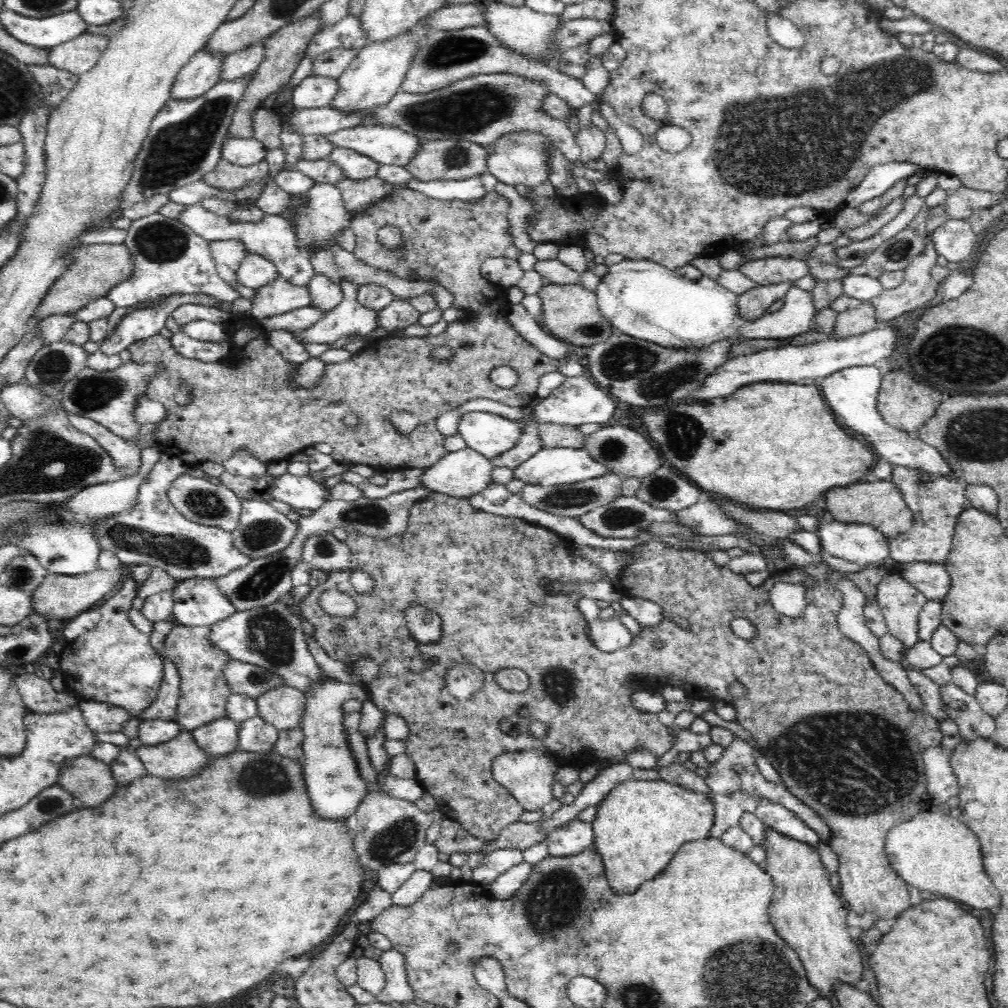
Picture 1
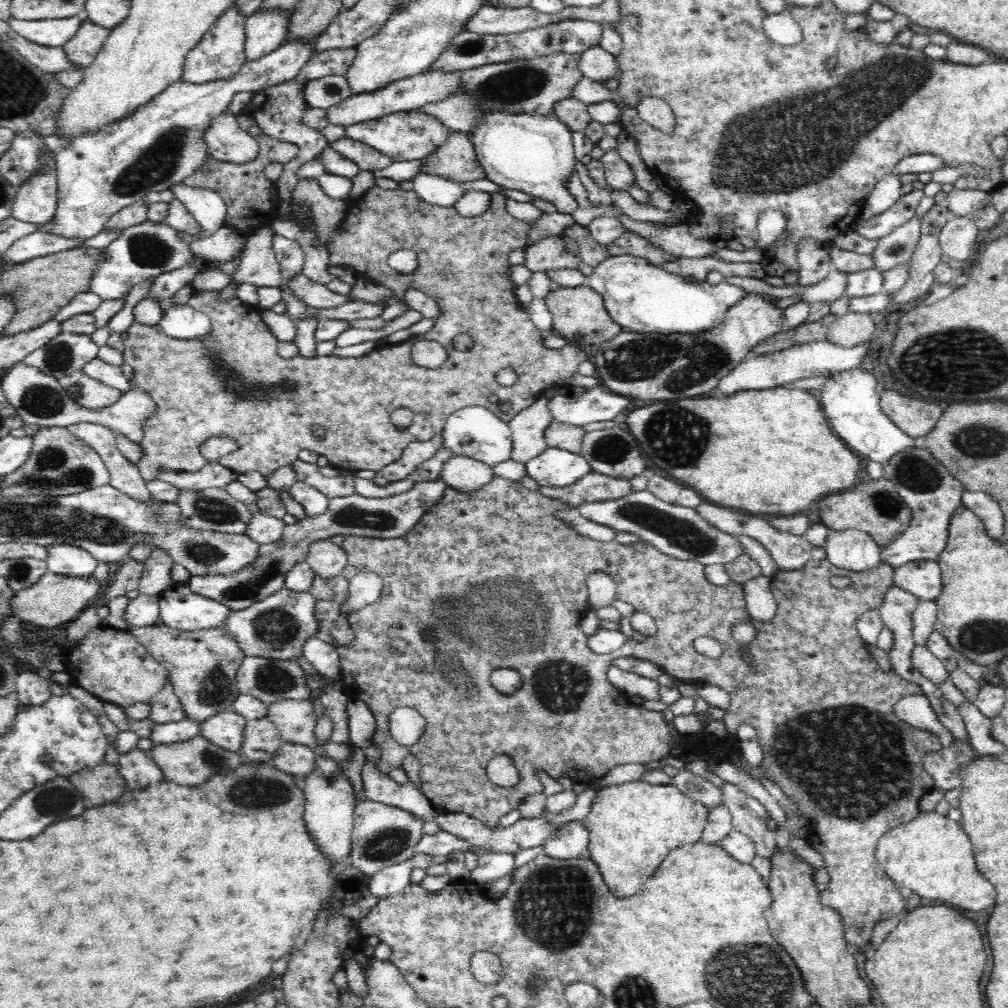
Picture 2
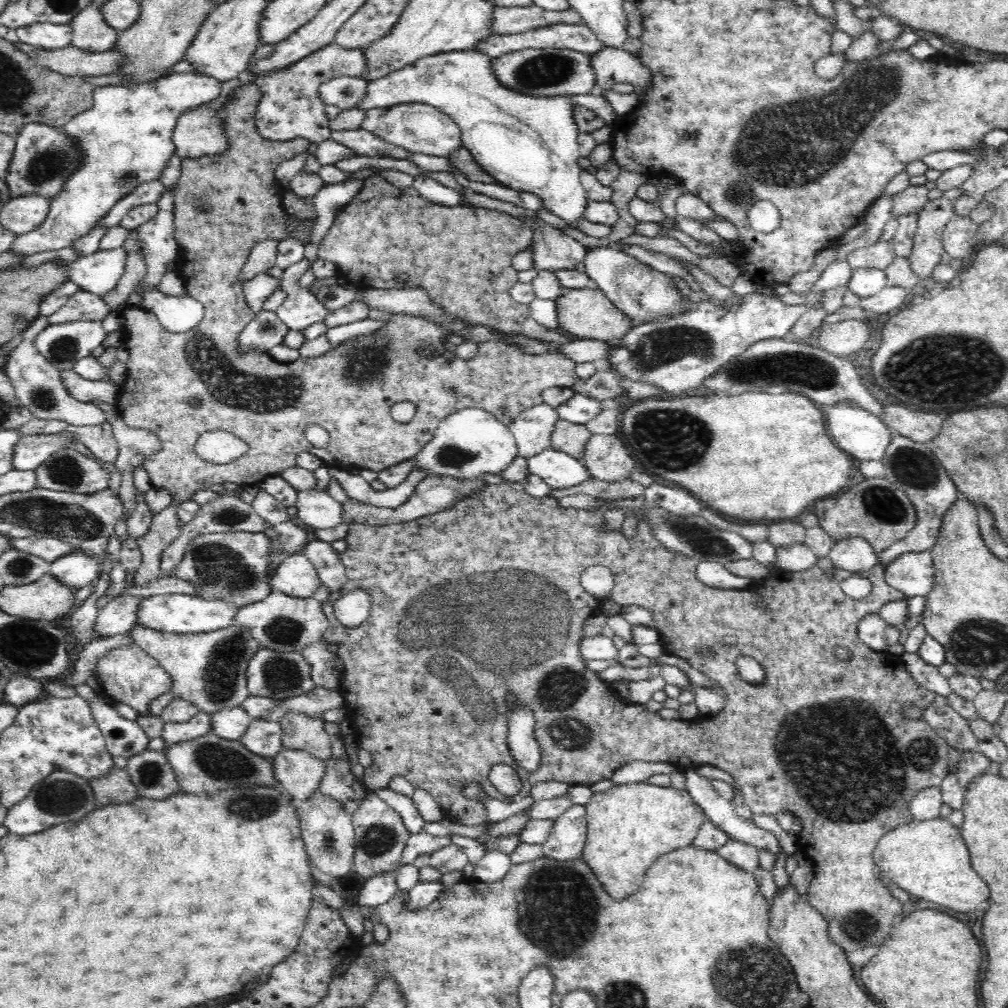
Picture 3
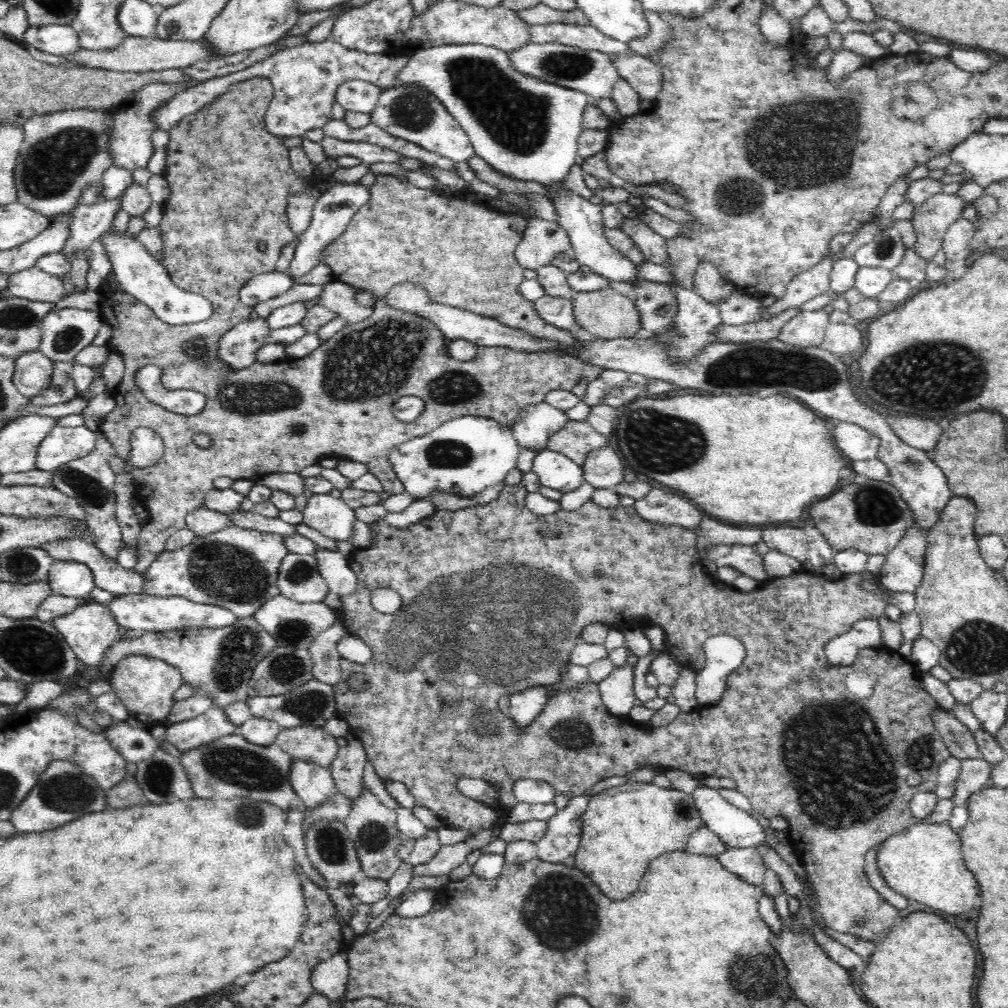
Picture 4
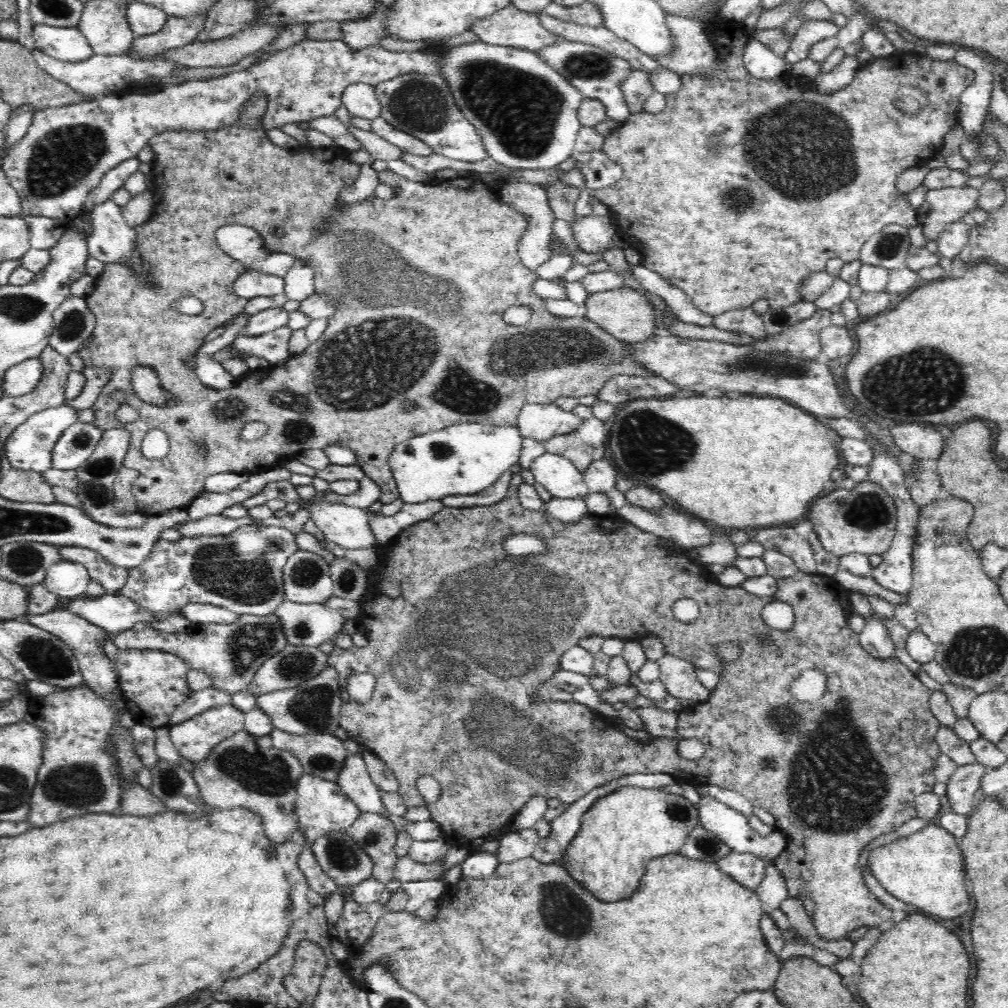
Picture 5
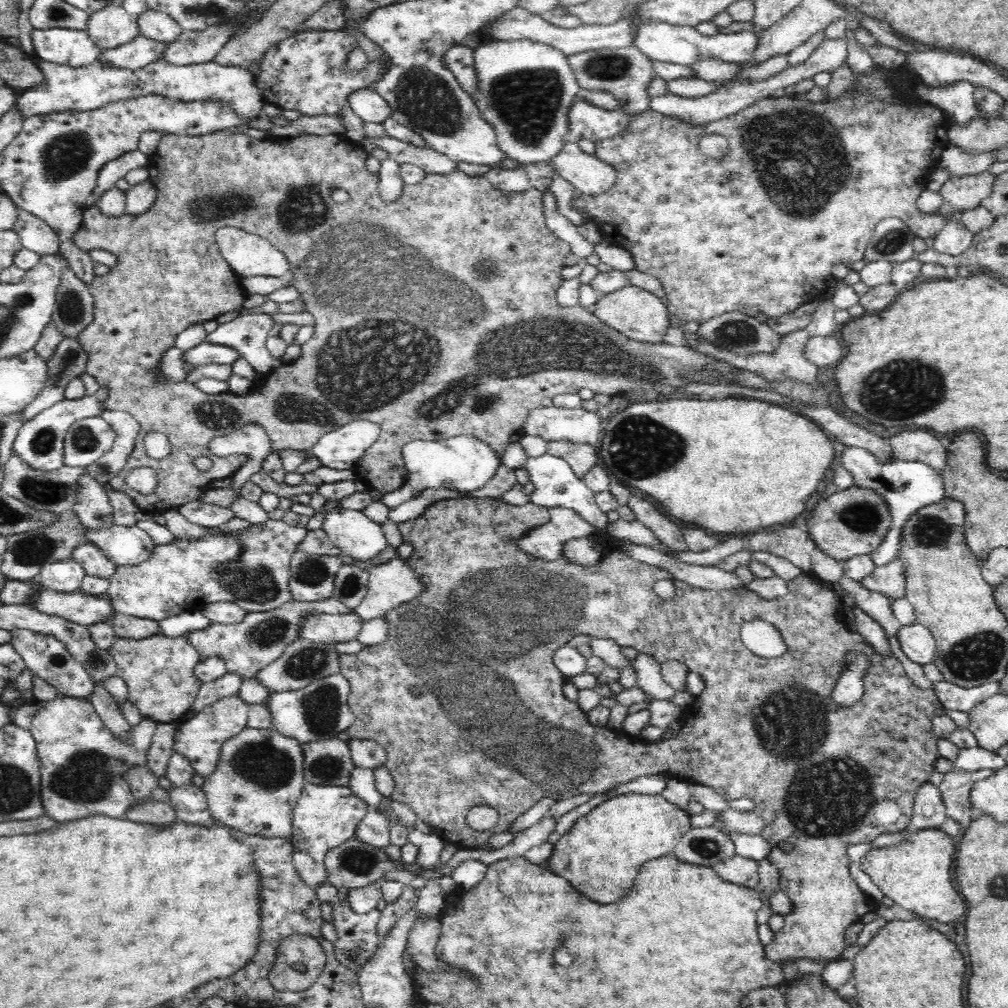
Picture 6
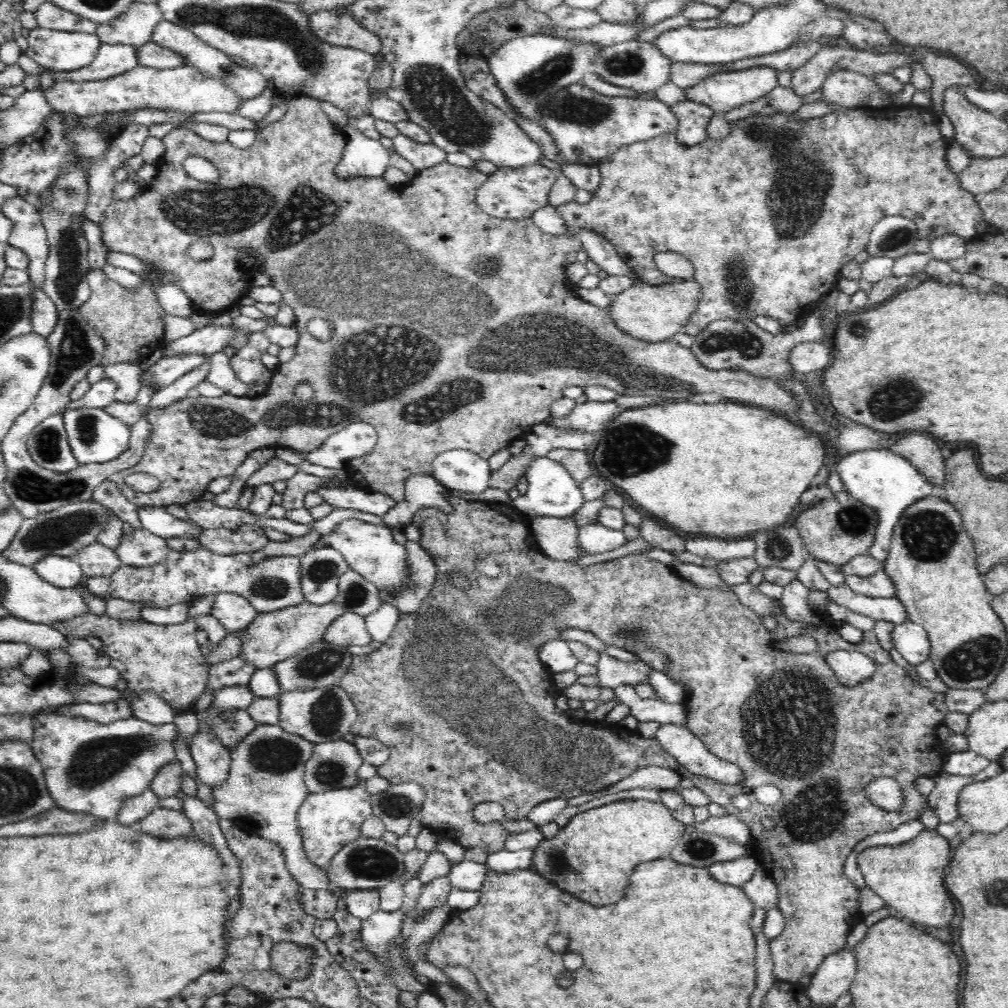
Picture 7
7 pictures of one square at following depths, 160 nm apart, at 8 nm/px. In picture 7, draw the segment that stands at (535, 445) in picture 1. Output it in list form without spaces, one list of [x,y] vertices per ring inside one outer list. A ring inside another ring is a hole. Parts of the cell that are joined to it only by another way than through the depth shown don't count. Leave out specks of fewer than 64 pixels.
[[[615,400],[610,402],[586,401],[576,405],[568,418],[560,421],[550,420],[548,417],[544,422],[560,428],[566,428],[566,426],[581,428],[590,434],[599,435],[605,425],[614,420],[618,412],[618,404]]]

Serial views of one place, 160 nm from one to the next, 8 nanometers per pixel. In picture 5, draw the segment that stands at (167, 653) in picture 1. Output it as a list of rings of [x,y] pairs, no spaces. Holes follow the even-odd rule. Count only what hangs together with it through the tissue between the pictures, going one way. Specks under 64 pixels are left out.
[[[275,612],[264,616],[242,615],[232,624],[195,624],[191,630],[178,634],[162,632],[149,624],[144,624],[115,633],[112,639],[119,649],[153,648],[173,652],[181,656],[189,664],[190,669],[197,668],[211,674],[213,686],[232,695],[248,688],[262,664],[288,645],[282,621]]]

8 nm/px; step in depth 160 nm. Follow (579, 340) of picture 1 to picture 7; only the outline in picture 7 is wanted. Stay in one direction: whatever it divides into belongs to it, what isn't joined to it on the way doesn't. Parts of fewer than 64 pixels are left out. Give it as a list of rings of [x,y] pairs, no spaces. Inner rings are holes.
[[[694,278],[656,285],[649,285],[648,283],[634,284],[628,290],[624,290],[624,292],[613,298],[610,308],[611,315],[618,328],[621,328],[626,334],[648,342],[664,342],[672,339],[675,334],[682,331],[682,327],[685,326],[687,320],[696,312],[701,296],[701,284],[698,284],[698,281],[694,282]]]

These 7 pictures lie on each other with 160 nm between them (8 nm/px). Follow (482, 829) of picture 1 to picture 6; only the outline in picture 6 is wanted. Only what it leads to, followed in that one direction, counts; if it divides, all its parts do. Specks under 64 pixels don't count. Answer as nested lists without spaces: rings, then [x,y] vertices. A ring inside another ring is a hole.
[[[474,497],[438,500],[429,505],[427,510],[422,512],[418,518],[412,518],[412,520],[406,520],[406,522],[399,524],[404,541],[412,543],[415,548],[408,558],[409,565],[421,576],[427,587],[424,594],[418,596],[416,600],[402,604],[400,608],[390,610],[385,614],[385,621],[389,626],[386,642],[375,644],[373,647],[365,646],[358,654],[339,656],[340,673],[348,679],[351,686],[348,697],[349,705],[357,718],[346,731],[347,736],[356,739],[372,739],[384,746],[388,753],[385,767],[394,777],[394,790],[390,796],[391,800],[407,804],[417,814],[417,818],[423,820],[434,830],[434,834],[438,834],[445,842],[457,844],[458,848],[490,848],[488,842],[490,838],[495,834],[500,834],[502,830],[510,829],[514,821],[523,812],[526,812],[533,804],[544,797],[550,796],[559,801],[572,798],[578,794],[603,793],[639,776],[650,776],[656,774],[656,772],[667,774],[670,778],[677,777],[688,780],[691,784],[703,784],[714,789],[718,795],[727,801],[734,800],[734,798],[751,798],[756,806],[758,816],[767,822],[767,825],[760,830],[759,834],[770,843],[770,855],[767,856],[767,859],[778,869],[780,888],[792,903],[790,912],[783,915],[784,926],[778,932],[773,933],[771,944],[765,945],[766,957],[773,963],[779,964],[781,968],[784,963],[798,959],[818,961],[826,966],[828,962],[840,958],[847,945],[846,938],[860,926],[862,916],[868,914],[874,904],[872,898],[862,892],[856,881],[850,877],[848,870],[850,859],[848,859],[846,850],[848,850],[850,844],[870,843],[882,833],[892,833],[894,824],[886,828],[886,826],[878,824],[878,820],[874,818],[874,808],[876,808],[876,802],[880,802],[880,800],[892,800],[900,806],[904,815],[902,822],[900,822],[900,830],[907,829],[913,815],[913,804],[917,790],[922,784],[930,780],[930,776],[935,771],[935,762],[939,757],[937,749],[939,738],[934,734],[932,721],[935,716],[946,715],[947,709],[939,701],[935,689],[924,689],[915,685],[906,674],[903,664],[894,654],[882,654],[874,645],[868,643],[861,633],[850,631],[846,626],[845,605],[839,603],[830,583],[822,581],[820,578],[814,578],[803,572],[794,580],[787,582],[789,591],[786,597],[777,600],[765,600],[749,589],[744,589],[741,593],[732,593],[732,591],[711,591],[692,587],[684,581],[673,580],[667,570],[640,562],[626,555],[620,549],[602,548],[603,555],[601,555],[601,561],[598,564],[591,567],[582,567],[574,563],[570,564],[566,557],[559,557],[555,560],[536,558],[526,554],[517,546],[518,540],[522,540],[522,536],[525,536],[526,532],[546,524],[549,520],[548,509],[542,506],[535,506],[530,503],[523,506],[513,506],[494,498]],[[486,568],[490,568],[490,570],[486,570]],[[670,578],[673,580],[677,593],[672,599],[664,600],[656,594],[653,586],[658,580]],[[756,619],[769,622],[780,631],[787,648],[782,656],[764,658],[755,655],[749,648],[746,648],[740,636],[742,623]],[[588,636],[606,638],[616,641],[620,646],[632,647],[639,653],[654,657],[660,663],[660,666],[669,660],[682,662],[688,667],[689,673],[700,675],[700,678],[704,681],[704,690],[696,696],[694,706],[689,707],[685,712],[678,738],[670,743],[648,744],[645,738],[631,736],[620,728],[609,729],[606,726],[594,726],[576,701],[572,702],[564,697],[562,685],[565,683],[565,675],[553,663],[552,656],[555,650],[565,643],[571,647],[576,647],[578,644],[587,644]],[[850,650],[857,650],[869,656],[871,665],[865,674],[862,698],[858,702],[854,702],[852,706],[840,706],[833,699],[833,690],[835,689],[835,682],[842,672],[842,662],[846,660],[846,654]],[[450,678],[454,678],[454,680],[450,680]],[[498,678],[502,678],[502,680],[498,680]],[[766,692],[770,692],[770,700],[768,700]],[[442,704],[448,704],[450,708],[454,708],[454,704],[458,704],[458,724],[450,720],[450,714],[448,714],[446,706],[442,706]],[[764,704],[766,704],[766,710],[762,712],[764,714],[762,716],[762,714],[758,714],[758,708],[762,708]],[[468,720],[472,720],[472,722],[468,722]],[[810,730],[812,730],[812,734],[810,734]],[[480,804],[487,804],[498,810],[499,819],[494,828],[474,830],[467,823],[467,814],[470,808],[480,806]],[[780,840],[792,842],[793,848],[790,853],[784,853],[777,847]]]

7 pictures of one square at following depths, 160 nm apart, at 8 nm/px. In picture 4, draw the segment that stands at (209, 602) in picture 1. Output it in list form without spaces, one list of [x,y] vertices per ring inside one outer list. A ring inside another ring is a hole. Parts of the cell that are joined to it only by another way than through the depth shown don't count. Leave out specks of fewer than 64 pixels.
[[[128,594],[116,596],[106,604],[114,621],[124,631],[143,630],[164,632],[176,628],[224,628],[234,624],[238,618],[231,610],[210,604],[194,603],[193,601],[172,596],[172,598],[159,598],[158,596],[145,596],[144,594]]]

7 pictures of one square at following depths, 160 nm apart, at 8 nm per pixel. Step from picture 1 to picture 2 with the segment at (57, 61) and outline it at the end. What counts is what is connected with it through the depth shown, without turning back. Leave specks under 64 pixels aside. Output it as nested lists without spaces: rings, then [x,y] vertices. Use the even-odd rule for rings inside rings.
[[[88,16],[82,19],[80,29],[63,48],[68,58],[74,61],[74,65],[88,67],[96,60],[111,30],[98,27],[88,19]]]

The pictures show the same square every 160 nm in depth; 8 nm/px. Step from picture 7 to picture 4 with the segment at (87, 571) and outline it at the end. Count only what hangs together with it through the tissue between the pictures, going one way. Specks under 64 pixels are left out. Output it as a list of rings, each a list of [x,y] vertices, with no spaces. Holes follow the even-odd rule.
[[[56,540],[42,547],[56,561],[86,564],[94,575],[95,586],[114,596],[142,593],[142,575],[135,570],[122,568],[92,542]]]

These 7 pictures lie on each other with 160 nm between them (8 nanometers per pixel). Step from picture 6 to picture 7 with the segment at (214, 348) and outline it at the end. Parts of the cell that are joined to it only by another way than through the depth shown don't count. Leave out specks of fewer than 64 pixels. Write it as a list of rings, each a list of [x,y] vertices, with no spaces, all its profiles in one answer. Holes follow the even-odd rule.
[[[178,355],[177,357],[160,357],[140,374],[140,388],[160,388],[172,384],[192,368],[198,368],[208,360],[208,355]]]

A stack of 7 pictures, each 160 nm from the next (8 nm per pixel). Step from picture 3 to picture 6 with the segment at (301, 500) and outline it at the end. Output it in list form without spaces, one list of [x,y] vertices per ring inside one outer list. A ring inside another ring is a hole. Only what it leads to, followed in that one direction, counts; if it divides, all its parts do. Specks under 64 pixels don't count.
[[[333,509],[325,516],[323,525],[328,539],[342,551],[342,555],[366,562],[376,557],[388,546],[388,540],[379,523],[370,520],[362,511]]]

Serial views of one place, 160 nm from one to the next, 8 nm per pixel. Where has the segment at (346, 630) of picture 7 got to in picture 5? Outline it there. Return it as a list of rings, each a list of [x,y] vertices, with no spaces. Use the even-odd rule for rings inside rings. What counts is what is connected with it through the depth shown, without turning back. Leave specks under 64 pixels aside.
[[[287,599],[275,611],[283,624],[287,644],[322,646],[340,634],[347,618],[325,604],[297,604]]]

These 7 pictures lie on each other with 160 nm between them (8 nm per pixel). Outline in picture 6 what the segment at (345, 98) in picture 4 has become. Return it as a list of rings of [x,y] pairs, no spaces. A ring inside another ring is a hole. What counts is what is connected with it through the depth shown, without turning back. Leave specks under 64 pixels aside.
[[[374,88],[354,91],[347,98],[348,105],[360,116],[364,123],[384,123],[392,118],[392,111],[388,101],[382,98]]]

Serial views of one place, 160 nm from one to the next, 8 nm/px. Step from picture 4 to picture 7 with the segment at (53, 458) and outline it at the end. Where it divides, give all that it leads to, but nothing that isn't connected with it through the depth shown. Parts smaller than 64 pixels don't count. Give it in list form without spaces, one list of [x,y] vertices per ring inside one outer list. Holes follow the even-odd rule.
[[[65,408],[62,413],[69,443],[80,465],[108,464],[128,450],[131,427],[103,408]]]

